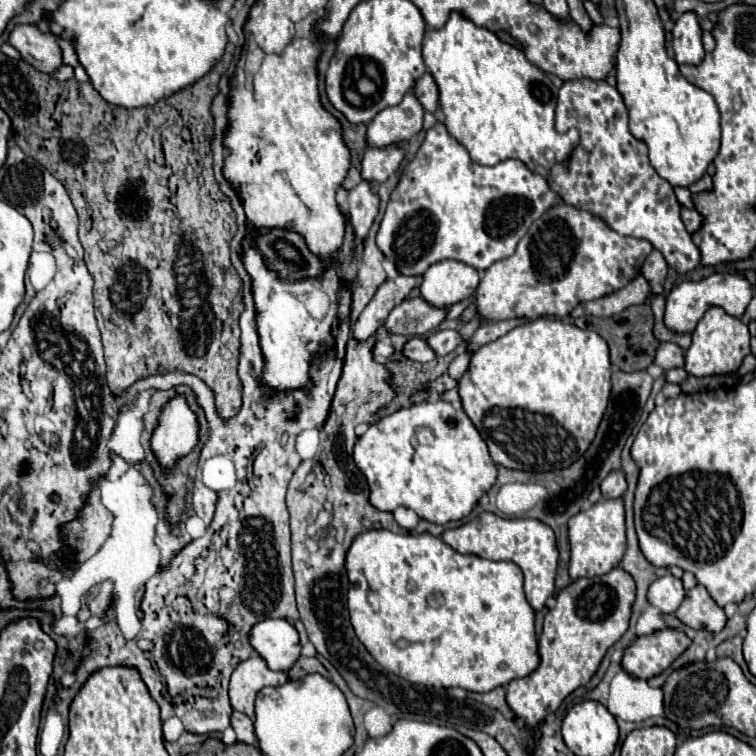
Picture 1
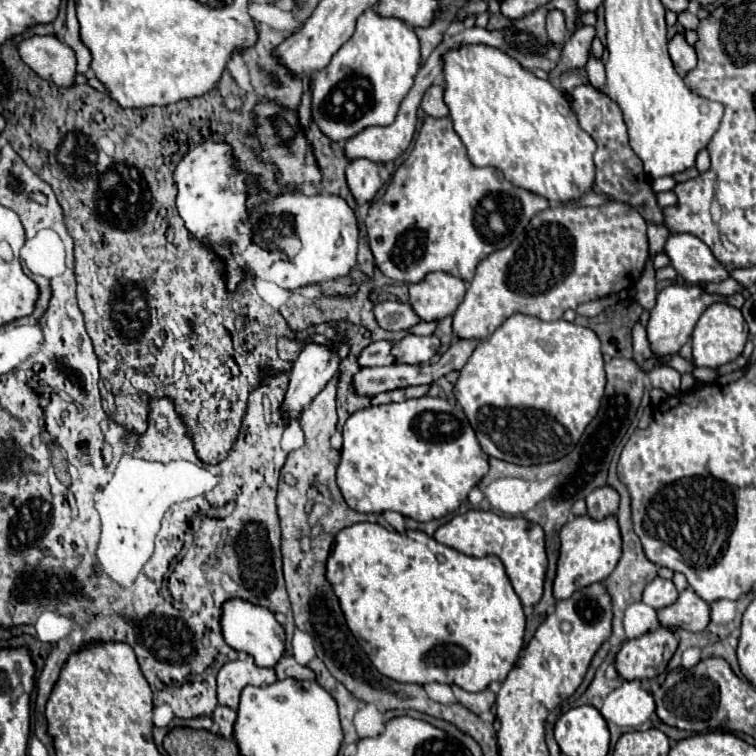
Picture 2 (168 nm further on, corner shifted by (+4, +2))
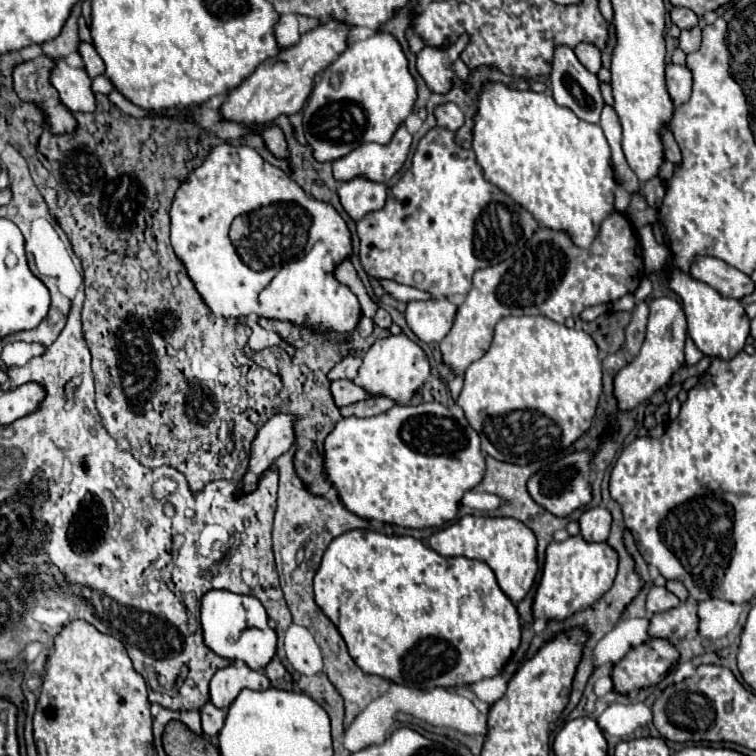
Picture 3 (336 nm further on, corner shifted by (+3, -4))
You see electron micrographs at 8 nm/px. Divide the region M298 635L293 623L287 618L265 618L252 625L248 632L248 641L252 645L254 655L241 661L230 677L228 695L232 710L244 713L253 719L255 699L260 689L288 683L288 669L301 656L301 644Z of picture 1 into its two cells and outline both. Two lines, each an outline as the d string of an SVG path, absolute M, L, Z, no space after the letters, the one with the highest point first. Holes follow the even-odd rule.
M265 618L249 629L254 655L262 657L272 671L288 672L301 656L299 634L287 618Z
M257 655L241 661L230 677L228 695L232 710L244 713L253 719L255 699L260 689L266 686L281 686L288 683L287 672L268 669L266 661Z

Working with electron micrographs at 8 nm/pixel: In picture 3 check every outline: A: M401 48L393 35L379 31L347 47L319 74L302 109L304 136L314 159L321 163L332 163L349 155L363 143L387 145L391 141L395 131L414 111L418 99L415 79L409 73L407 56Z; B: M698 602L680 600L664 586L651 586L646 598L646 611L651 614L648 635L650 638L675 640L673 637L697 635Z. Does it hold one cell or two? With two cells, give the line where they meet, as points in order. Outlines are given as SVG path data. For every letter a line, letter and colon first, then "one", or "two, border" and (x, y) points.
A: one
B: two, border (679, 601), (675, 606), (654, 612), (651, 615)

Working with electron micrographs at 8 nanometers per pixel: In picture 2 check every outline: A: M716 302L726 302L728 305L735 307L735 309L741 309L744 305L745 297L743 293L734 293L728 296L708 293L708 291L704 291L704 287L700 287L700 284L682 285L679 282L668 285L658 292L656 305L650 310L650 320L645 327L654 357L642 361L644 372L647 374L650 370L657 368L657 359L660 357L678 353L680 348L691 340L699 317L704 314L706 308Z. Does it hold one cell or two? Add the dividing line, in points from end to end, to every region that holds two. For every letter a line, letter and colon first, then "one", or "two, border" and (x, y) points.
A: one

